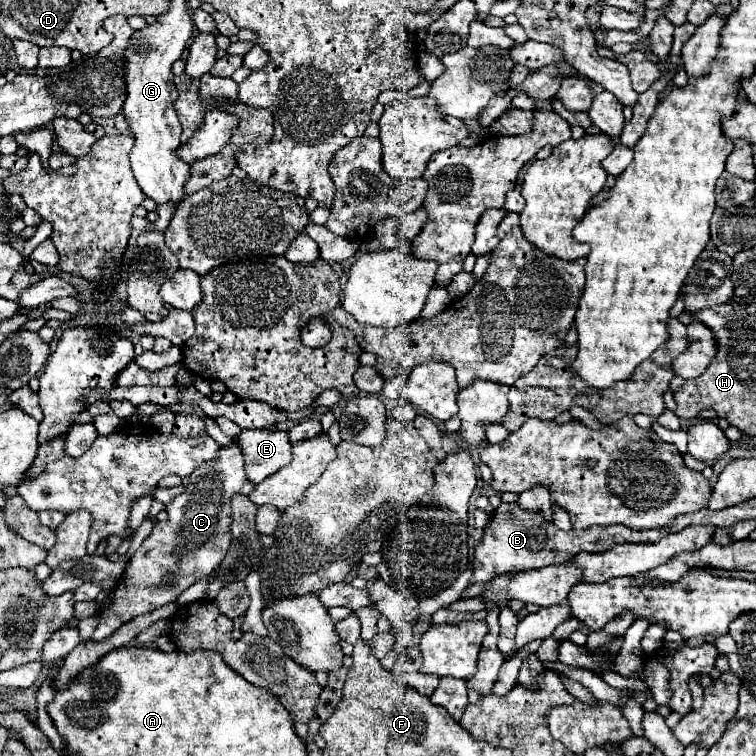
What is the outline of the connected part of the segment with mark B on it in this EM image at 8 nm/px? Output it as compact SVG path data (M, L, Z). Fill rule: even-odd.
M502 503L494 515L490 525L484 529L480 543L474 549L474 573L470 577L472 583L486 583L492 577L506 573L506 571L528 571L540 569L546 565L560 565L566 563L580 551L606 551L610 545L618 543L646 542L646 530L632 531L624 525L608 525L608 527L594 527L584 531L560 531L552 521L546 521L542 513L530 513L520 509L518 503Z

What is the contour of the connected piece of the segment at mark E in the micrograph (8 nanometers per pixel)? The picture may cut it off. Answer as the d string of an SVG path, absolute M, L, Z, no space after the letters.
M246 429L236 441L244 453L246 475L252 483L260 483L292 461L292 445L286 431Z

